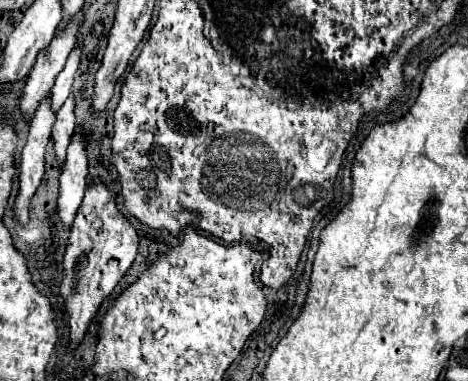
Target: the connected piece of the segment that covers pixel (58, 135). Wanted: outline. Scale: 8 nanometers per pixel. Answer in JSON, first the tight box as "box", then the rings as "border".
{"box":[51,96,75,170],"border":[[[69,96],[65,100],[63,108],[57,112],[57,120],[55,120],[55,126],[53,126],[53,132],[51,132],[53,150],[55,150],[55,156],[57,156],[59,170],[63,170],[63,166],[65,166],[67,146],[69,146],[71,136],[75,132],[75,114],[73,114],[73,108],[75,108],[75,102],[73,102],[73,96]]]}

